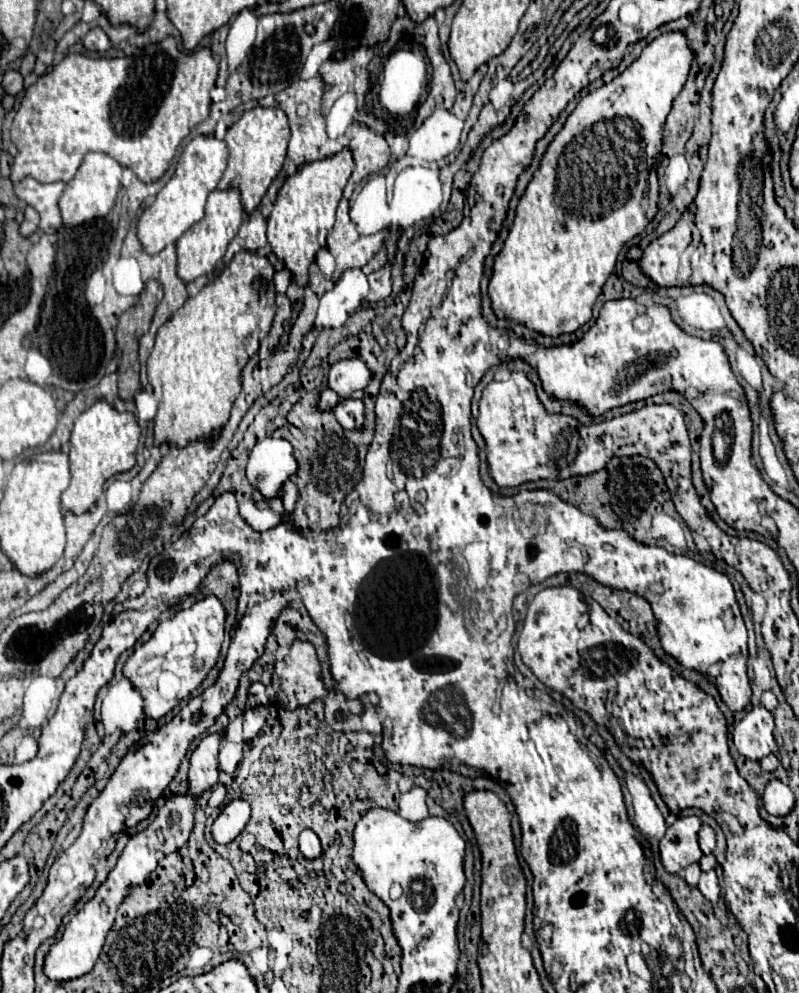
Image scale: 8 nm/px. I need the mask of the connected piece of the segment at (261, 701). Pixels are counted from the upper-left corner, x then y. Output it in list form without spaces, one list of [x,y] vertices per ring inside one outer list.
[[[254,683],[248,697],[248,704],[245,709],[256,706],[266,705],[268,703],[268,695],[266,695],[266,687],[260,683]]]

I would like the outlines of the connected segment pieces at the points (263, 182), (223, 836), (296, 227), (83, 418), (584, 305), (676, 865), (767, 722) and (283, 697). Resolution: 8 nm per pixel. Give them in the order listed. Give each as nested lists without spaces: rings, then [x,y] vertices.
[[[254,107],[250,111],[244,111],[242,117],[228,127],[226,133],[226,145],[230,149],[228,167],[218,183],[218,189],[228,187],[240,187],[242,203],[246,213],[252,213],[264,193],[268,191],[270,183],[282,169],[282,163],[286,159],[286,147],[290,139],[290,127],[288,117],[280,107]]]
[[[244,799],[230,801],[228,805],[224,805],[220,815],[212,823],[214,841],[222,845],[234,841],[240,835],[240,831],[246,827],[248,819],[250,819],[250,805]]]
[[[344,147],[332,157],[298,167],[298,171],[284,181],[276,195],[274,209],[268,217],[268,243],[276,257],[290,269],[294,281],[300,287],[308,285],[308,265],[314,261],[316,251],[326,243],[326,235],[330,233],[336,219],[336,207],[342,197],[342,189],[350,179],[352,169],[352,153],[348,147]]]
[[[98,399],[74,423],[70,437],[70,473],[72,481],[62,493],[62,505],[72,513],[88,511],[102,495],[108,477],[130,471],[136,463],[136,447],[140,443],[140,425],[130,411],[116,411],[108,401]]]
[[[664,33],[650,41],[624,73],[578,101],[542,155],[538,171],[518,201],[504,247],[494,257],[488,295],[498,319],[522,323],[546,337],[574,333],[590,321],[592,305],[614,271],[622,245],[644,231],[658,211],[656,169],[662,145],[660,129],[672,109],[672,101],[686,83],[692,59],[694,53],[688,49],[684,33]]]
[[[678,817],[660,839],[660,861],[664,871],[676,875],[688,863],[698,863],[702,857],[702,851],[698,847],[698,829],[700,829],[698,817]]]
[[[752,707],[734,729],[734,745],[740,751],[740,755],[760,761],[762,757],[770,755],[776,747],[772,731],[772,713],[764,707]]]
[[[296,639],[290,645],[290,651],[284,659],[274,663],[274,675],[272,675],[272,689],[276,693],[278,705],[286,709],[296,709],[302,705],[312,703],[314,699],[324,699],[324,683],[320,679],[320,663],[316,659],[316,651],[308,641]]]

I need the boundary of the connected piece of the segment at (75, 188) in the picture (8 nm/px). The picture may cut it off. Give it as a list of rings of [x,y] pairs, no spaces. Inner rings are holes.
[[[88,153],[78,173],[74,175],[72,181],[66,183],[66,189],[62,193],[60,211],[64,225],[80,225],[86,223],[88,219],[104,217],[114,207],[116,195],[120,191],[120,175],[122,175],[122,167],[116,159],[112,159],[106,153]]]

